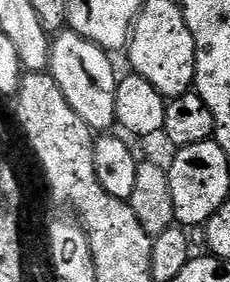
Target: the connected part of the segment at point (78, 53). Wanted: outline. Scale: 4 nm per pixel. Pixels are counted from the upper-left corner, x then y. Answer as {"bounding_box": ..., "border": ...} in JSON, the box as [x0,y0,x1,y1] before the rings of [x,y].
{"bounding_box":[48,28,120,132],"border":[[[66,28],[53,39],[50,48],[48,73],[60,84],[64,100],[72,106],[72,112],[95,132],[110,132],[116,126],[116,92],[120,74],[114,71],[114,62],[109,53],[92,40],[82,38],[76,31]]]}

